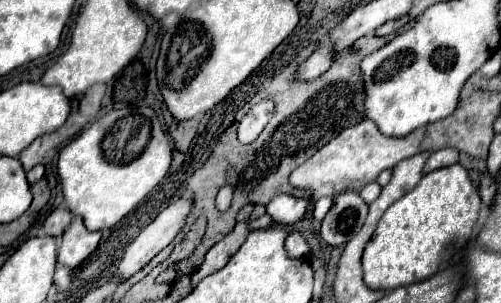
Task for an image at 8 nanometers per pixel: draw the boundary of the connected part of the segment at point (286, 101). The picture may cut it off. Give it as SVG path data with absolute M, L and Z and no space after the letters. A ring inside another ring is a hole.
M394 36L360 38L358 42L354 42L354 46L350 46L350 50L342 50L334 56L334 62L326 74L322 74L310 82L300 82L300 80L296 80L296 74L294 74L298 64L304 60L304 50L302 50L290 66L286 66L282 72L278 72L270 80L272 86L266 90L266 94L268 94L268 98L274 96L276 112L274 112L272 120L266 124L266 128L262 130L262 134L252 144L242 144L236 138L236 128L238 128L240 118L236 118L236 122L228 130L222 132L210 158L206 160L206 164L200 170L196 170L188 178L188 186L186 186L186 190L192 198L192 212L188 216L188 222L198 216L206 216L206 220L208 220L202 244L198 246L198 250L194 254L196 256L194 268L202 262L202 256L208 252L208 248L214 246L222 236L226 236L232 230L232 224L236 222L236 214L242 206L268 204L274 196L278 196L282 192L284 194L292 192L292 196L298 196L298 198L310 196L310 190L300 190L300 188L290 190L290 186L288 186L290 172L296 166L300 166L302 162L306 162L306 158L310 158L320 146L324 146L326 142L336 138L342 132L342 128L354 126L364 120L362 102L364 102L366 94L362 90L360 62L364 56L386 46L392 38ZM224 184L234 186L234 202L228 212L220 214L214 206L214 198L218 194L218 188Z

